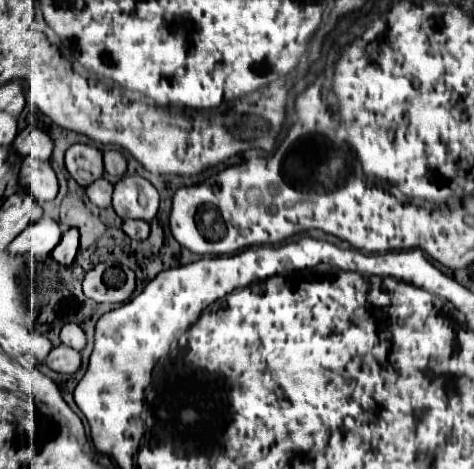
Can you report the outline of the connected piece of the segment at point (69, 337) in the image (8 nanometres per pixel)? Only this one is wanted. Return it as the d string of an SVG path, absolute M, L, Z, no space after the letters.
M68 323L62 327L62 333L60 333L60 339L64 345L68 347L74 347L76 351L82 351L86 347L86 335L82 331L82 327L78 327L76 323Z

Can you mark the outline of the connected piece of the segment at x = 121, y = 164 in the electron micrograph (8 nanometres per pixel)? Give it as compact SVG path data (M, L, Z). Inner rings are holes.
M108 149L104 151L104 167L112 177L122 177L126 173L126 157L118 149Z

